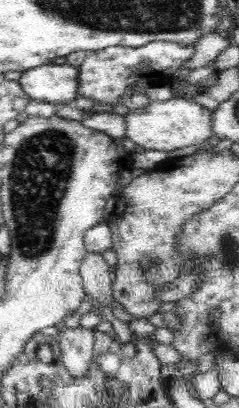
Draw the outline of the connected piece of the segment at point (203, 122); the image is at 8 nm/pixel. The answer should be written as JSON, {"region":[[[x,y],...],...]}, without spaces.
{"region":[[[174,96],[170,100],[150,102],[138,110],[130,109],[124,114],[124,138],[132,140],[136,146],[145,150],[170,152],[179,148],[198,145],[212,136],[212,111],[195,101]]]}

